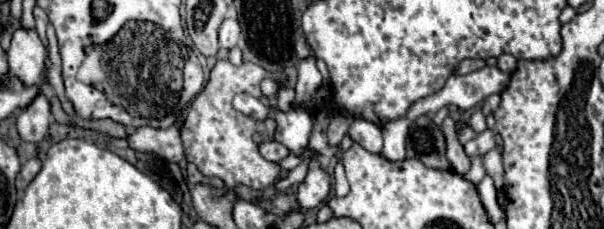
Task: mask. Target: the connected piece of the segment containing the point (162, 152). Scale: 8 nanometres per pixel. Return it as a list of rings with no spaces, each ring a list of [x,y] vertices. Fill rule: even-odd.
[[[171,126],[167,130],[161,128],[137,128],[129,134],[129,146],[137,152],[153,152],[159,158],[165,158],[167,162],[179,162],[183,160],[183,144],[181,134],[177,126]]]

